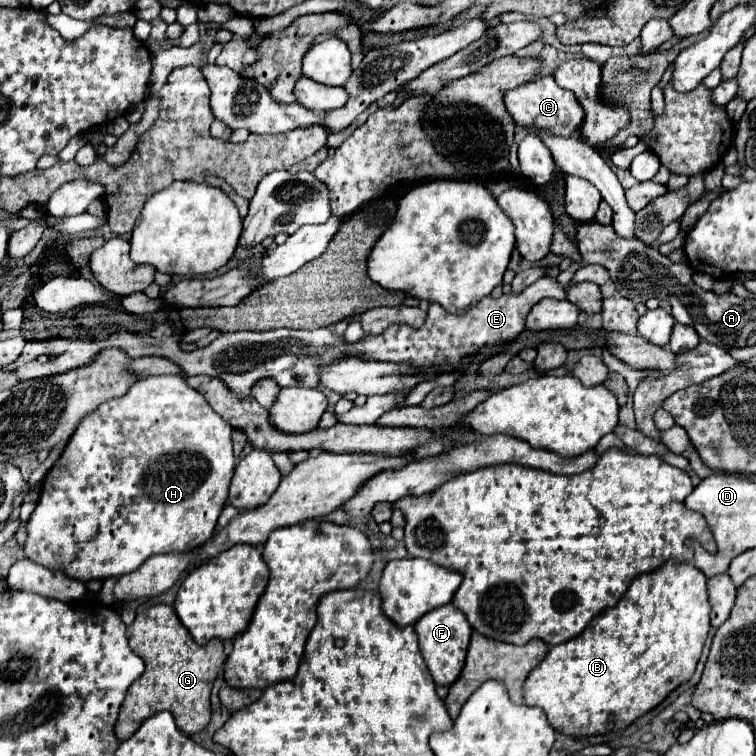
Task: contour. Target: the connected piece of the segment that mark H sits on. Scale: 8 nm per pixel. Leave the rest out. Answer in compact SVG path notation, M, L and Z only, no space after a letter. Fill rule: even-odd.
M169 374L169 376L147 376L139 378L125 396L113 398L109 402L103 402L97 410L89 412L77 430L73 432L71 440L67 442L61 458L53 464L53 468L47 472L45 480L41 482L41 494L37 500L37 506L27 520L27 542L25 542L25 556L29 560L35 560L37 564L43 564L45 568L61 568L61 572L67 572L67 576L73 576L75 580L105 580L111 576L123 576L139 568L147 558L155 554L167 554L167 552L189 552L203 542L207 542L213 532L217 518L227 502L229 482L233 478L235 468L235 456L231 448L231 424L227 424L213 408L207 404L205 396L193 390L185 382L185 374Z

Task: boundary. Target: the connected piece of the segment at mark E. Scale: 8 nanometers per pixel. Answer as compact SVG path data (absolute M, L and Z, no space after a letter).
M597 264L593 266L581 266L569 284L559 284L555 278L539 278L531 286L527 286L521 294L503 294L501 298L485 296L477 306L473 306L465 314L449 314L439 304L431 304L427 312L427 320L419 330L413 330L405 324L391 324L381 336L365 336L361 342L353 344L353 348L359 352L357 356L363 360L383 360L383 362L407 362L413 366L455 366L459 360L487 344L493 344L497 340L509 340L519 336L525 330L525 316L543 298L555 298L565 300L567 288L581 282L595 282L605 284L609 282L609 272Z

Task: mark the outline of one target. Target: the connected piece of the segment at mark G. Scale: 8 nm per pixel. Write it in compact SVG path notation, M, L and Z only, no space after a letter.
M155 604L149 610L135 616L135 624L129 626L129 646L143 658L145 672L127 690L125 702L115 724L119 740L131 738L139 726L157 712L169 710L177 728L191 736L201 732L211 720L211 688L225 664L225 652L221 640L211 640L207 646L199 646L177 618L175 610L165 604Z

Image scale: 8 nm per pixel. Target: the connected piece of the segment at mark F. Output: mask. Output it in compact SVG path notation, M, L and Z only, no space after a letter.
M445 604L441 608L435 608L435 610L427 612L415 624L415 632L419 636L419 648L421 648L421 654L425 658L425 664L429 668L435 684L439 684L439 686L453 684L463 670L467 648L469 648L469 638L473 632L473 628L467 622L467 618L463 616L463 612L459 612L453 604Z

